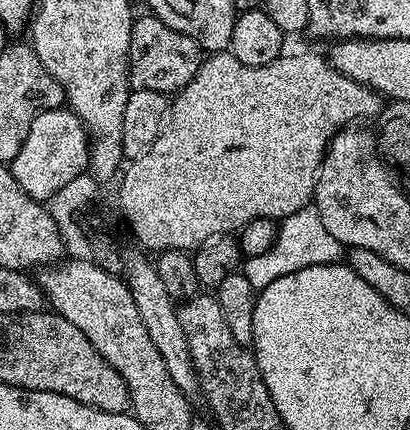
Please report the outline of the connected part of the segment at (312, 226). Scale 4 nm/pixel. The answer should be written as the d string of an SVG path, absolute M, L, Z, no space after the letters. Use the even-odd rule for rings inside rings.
M310 203L305 209L294 211L294 215L283 218L276 230L276 242L266 255L254 255L243 262L242 271L246 279L258 291L270 287L274 279L282 279L282 275L290 275L294 271L302 271L302 267L315 265L334 265L341 260L342 246L330 231L326 231L322 223L322 215L318 215L315 204Z

